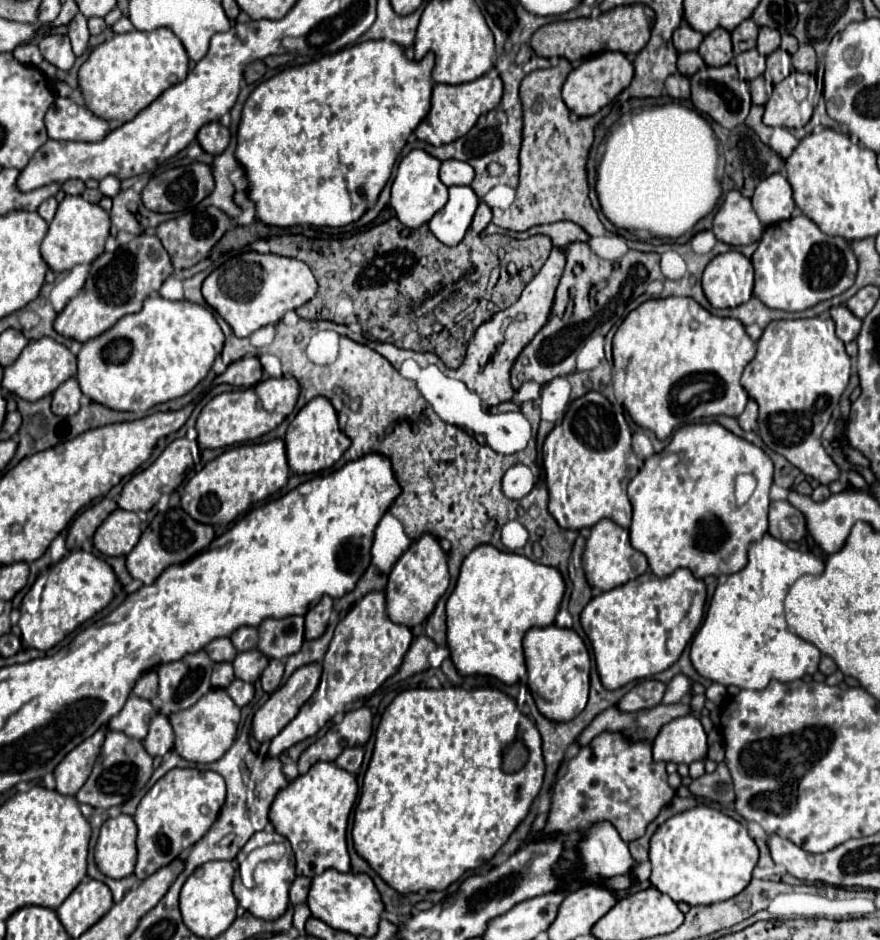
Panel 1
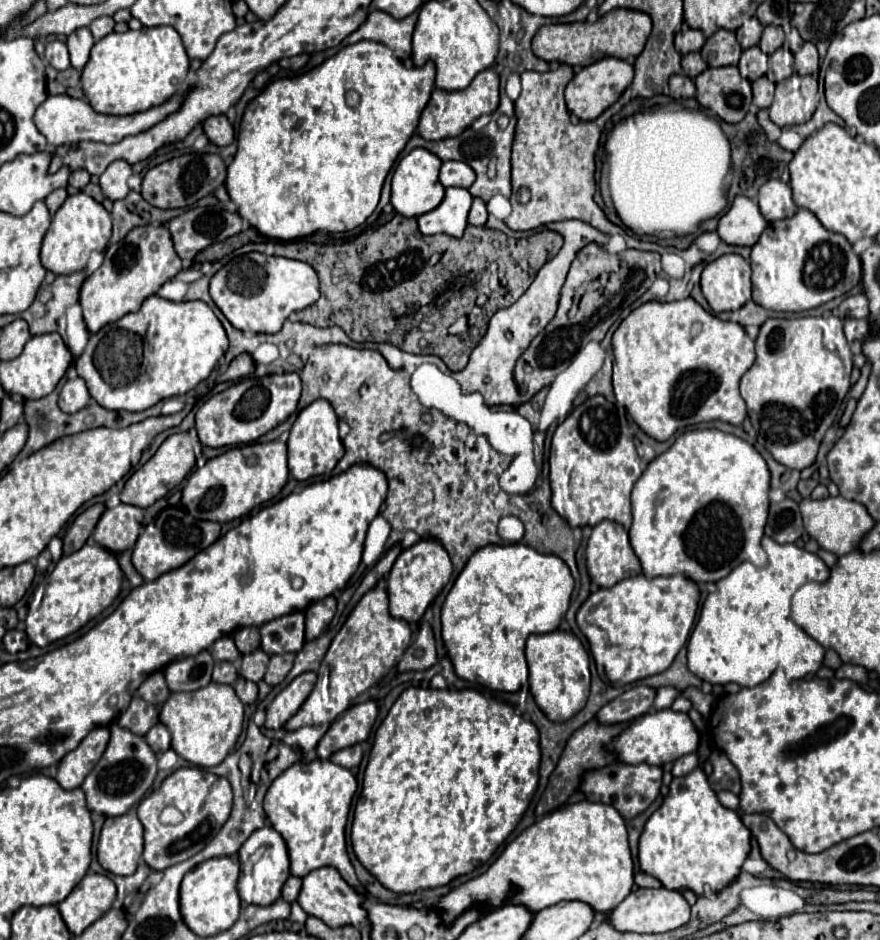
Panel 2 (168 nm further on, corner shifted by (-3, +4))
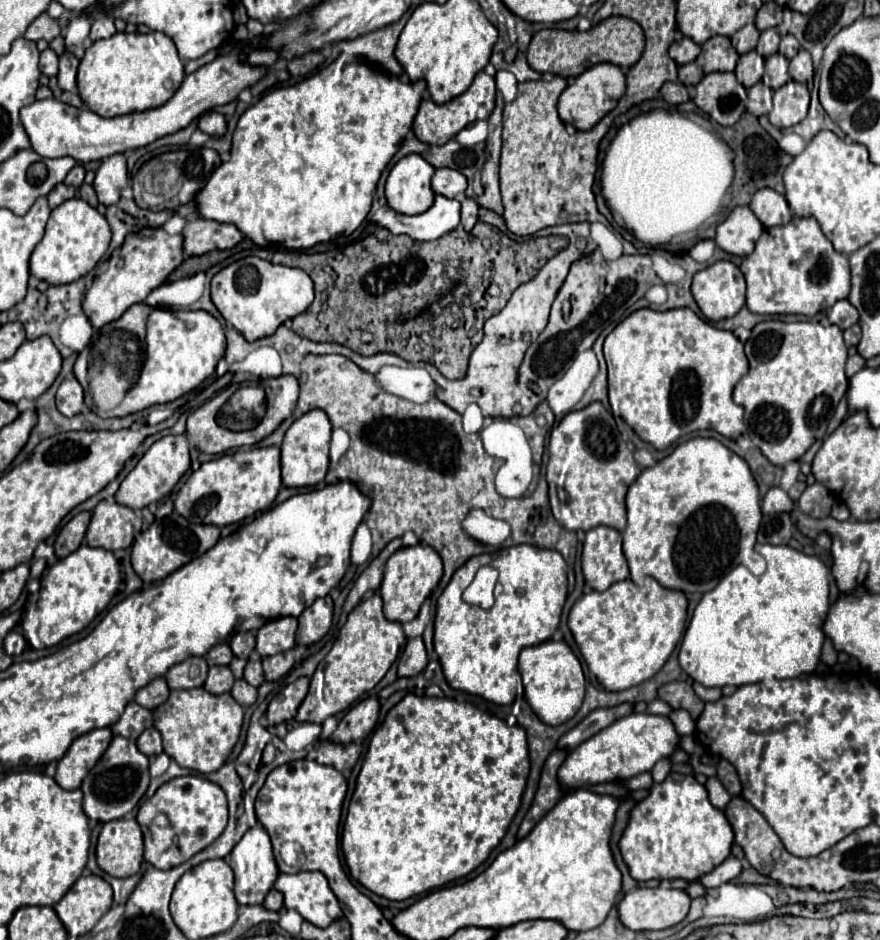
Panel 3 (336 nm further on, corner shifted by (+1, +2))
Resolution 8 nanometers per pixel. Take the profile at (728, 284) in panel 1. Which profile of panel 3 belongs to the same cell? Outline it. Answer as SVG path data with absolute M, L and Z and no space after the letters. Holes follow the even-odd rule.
M716 261L698 271L692 281L692 295L710 321L734 317L744 307L746 281L732 261Z

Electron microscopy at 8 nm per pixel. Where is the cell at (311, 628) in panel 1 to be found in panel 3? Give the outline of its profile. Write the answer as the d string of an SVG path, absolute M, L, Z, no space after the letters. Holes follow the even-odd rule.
M330 597L316 599L312 607L302 611L302 615L298 617L298 623L300 623L296 633L298 645L312 645L320 641L332 625L332 599Z

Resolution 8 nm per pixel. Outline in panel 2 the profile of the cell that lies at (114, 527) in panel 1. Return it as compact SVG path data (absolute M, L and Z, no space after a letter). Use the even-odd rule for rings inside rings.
M120 503L102 513L92 537L98 545L106 547L112 553L130 549L138 539L142 517L144 513L140 507Z

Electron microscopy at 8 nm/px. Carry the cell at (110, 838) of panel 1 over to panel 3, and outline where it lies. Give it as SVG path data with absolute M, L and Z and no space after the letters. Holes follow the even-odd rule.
M134 817L110 821L102 827L96 861L112 877L130 877L142 865L142 829Z

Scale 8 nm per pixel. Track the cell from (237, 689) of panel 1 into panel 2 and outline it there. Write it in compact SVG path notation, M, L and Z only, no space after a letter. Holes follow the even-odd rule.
M238 679L236 683L234 683L234 691L236 691L236 695L240 697L240 701L242 703L252 703L256 697L258 697L258 687L256 687L256 683L254 681L248 681L248 679Z

